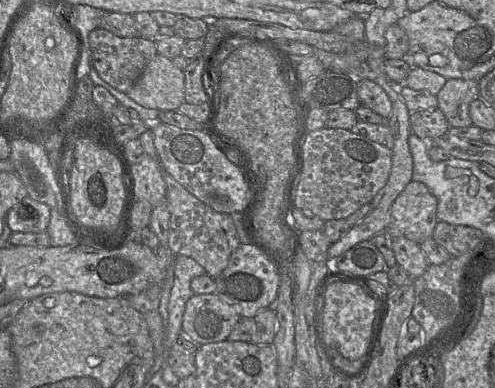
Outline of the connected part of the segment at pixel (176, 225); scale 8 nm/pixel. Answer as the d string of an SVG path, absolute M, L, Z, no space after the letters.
M164 170L163 177L171 214L168 247L175 258L177 255L188 256L204 267L208 275L217 278L226 269L232 253L241 244L231 214L217 212L204 204Z

